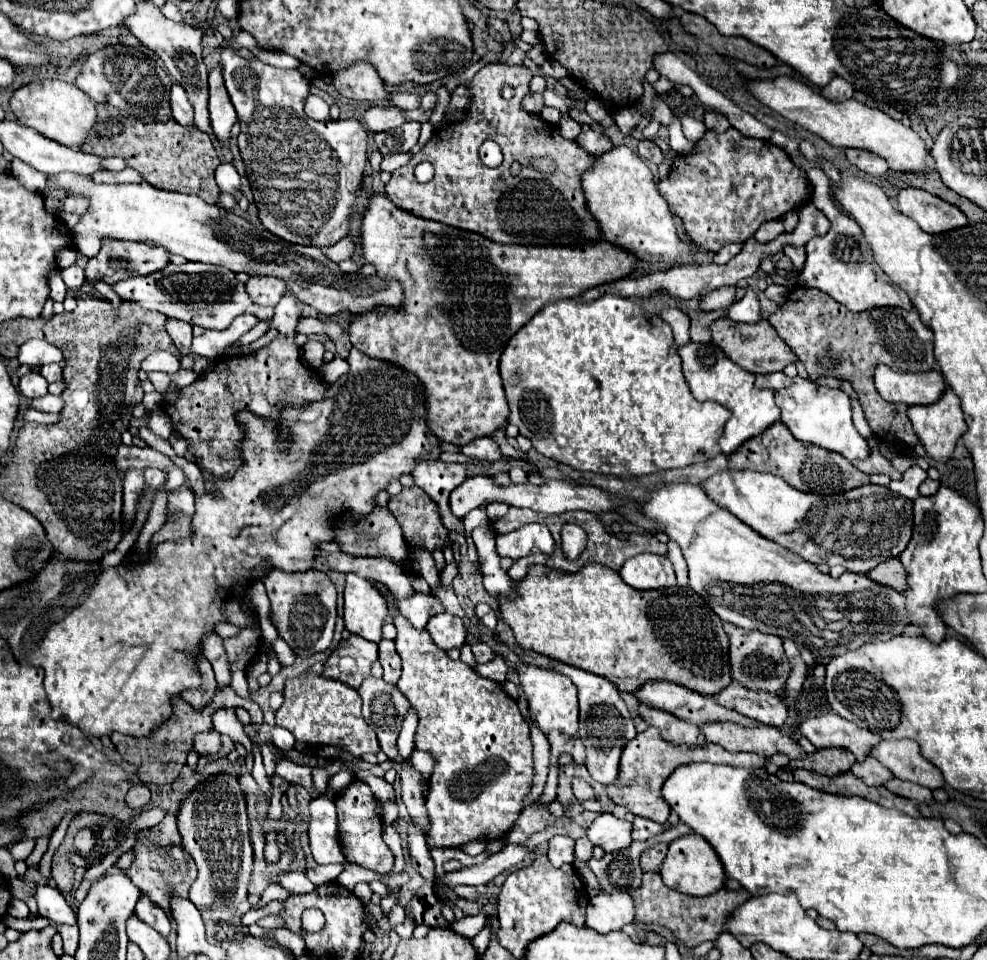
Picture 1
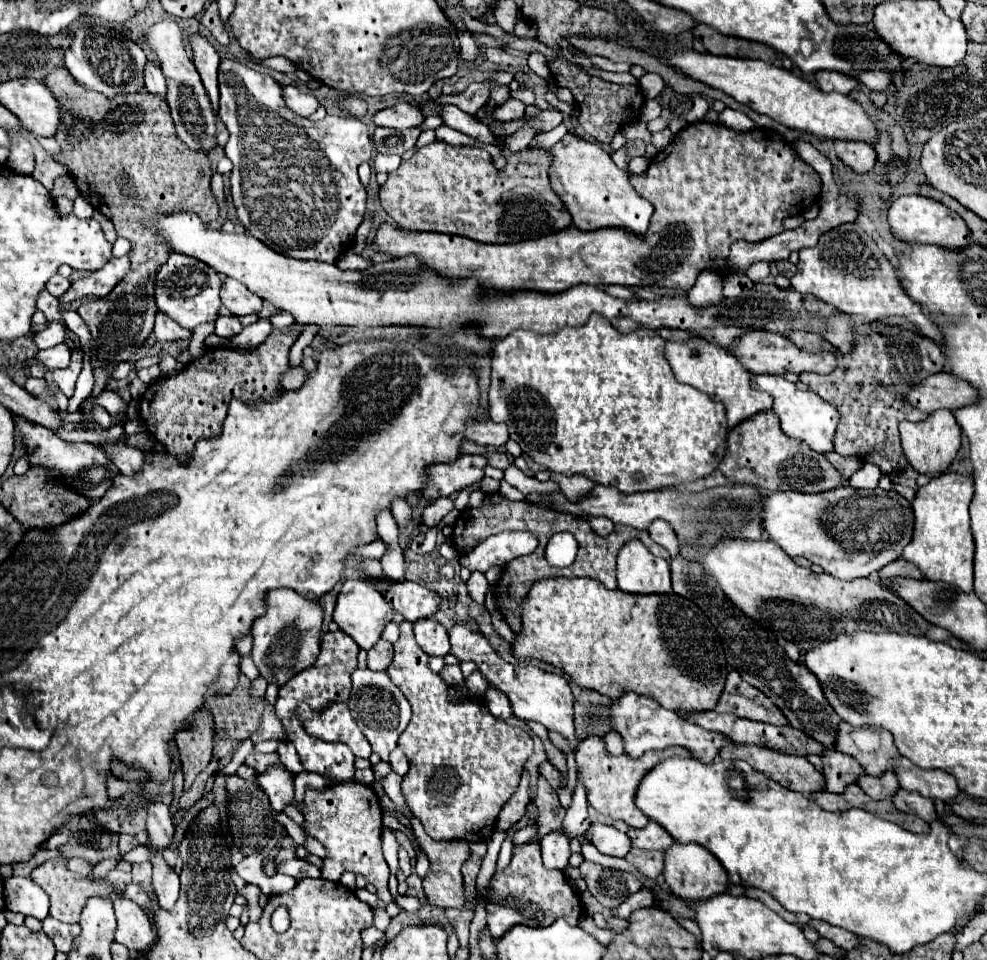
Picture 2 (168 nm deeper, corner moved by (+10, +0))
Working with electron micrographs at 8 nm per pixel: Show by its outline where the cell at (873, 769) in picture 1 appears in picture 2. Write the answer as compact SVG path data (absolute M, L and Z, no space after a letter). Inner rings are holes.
M885 772L883 776L877 776L877 778L865 774L859 778L859 786L873 800L887 800L887 798L893 798L895 792L899 790L899 780L895 772Z

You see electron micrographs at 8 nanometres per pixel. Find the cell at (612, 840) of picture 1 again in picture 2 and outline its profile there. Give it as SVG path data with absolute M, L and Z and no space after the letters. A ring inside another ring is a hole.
M591 824L589 830L591 830L591 842L601 854L625 858L627 850L631 850L631 838L627 834L615 830L613 826Z

